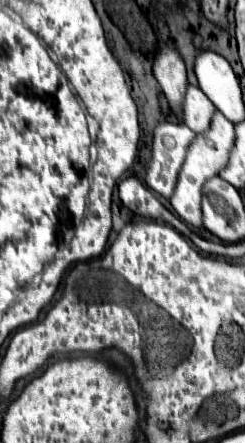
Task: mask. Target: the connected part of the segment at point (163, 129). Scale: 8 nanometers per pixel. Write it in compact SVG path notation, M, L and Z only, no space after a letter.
M163 121L155 127L151 163L147 167L145 181L161 197L171 199L181 165L193 139L195 133L185 125L173 125L169 121Z

